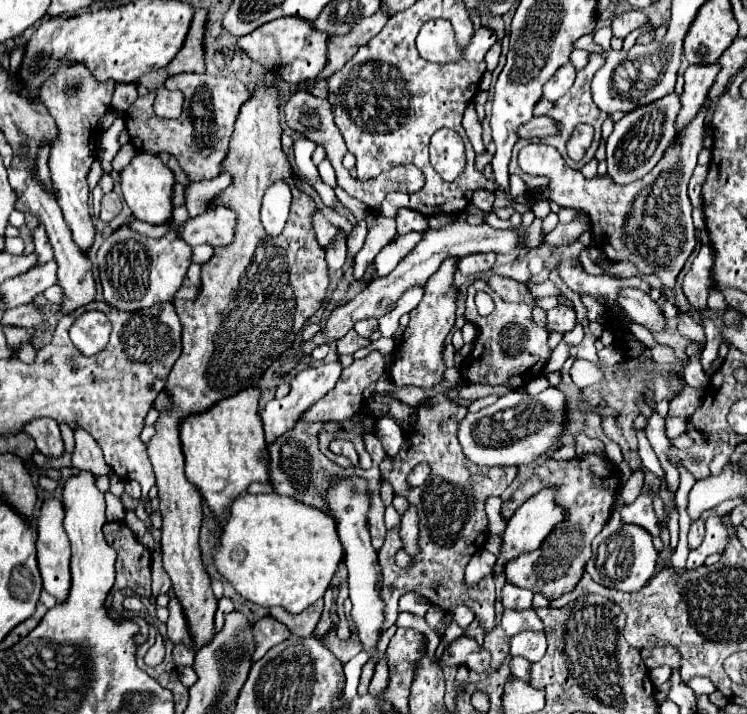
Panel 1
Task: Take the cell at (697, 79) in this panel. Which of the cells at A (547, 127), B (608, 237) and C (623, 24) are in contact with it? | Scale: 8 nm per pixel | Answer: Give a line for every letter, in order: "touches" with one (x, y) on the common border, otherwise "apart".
A: apart
B: touches (690, 122)
C: apart

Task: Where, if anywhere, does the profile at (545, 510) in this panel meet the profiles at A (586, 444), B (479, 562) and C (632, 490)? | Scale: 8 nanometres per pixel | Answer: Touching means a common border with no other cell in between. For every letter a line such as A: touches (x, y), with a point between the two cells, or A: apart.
A: apart
B: touches (494, 564)
C: apart

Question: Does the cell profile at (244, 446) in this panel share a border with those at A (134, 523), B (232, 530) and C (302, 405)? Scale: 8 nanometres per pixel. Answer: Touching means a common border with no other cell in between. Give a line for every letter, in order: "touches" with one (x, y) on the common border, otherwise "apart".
A: apart
B: touches (230, 506)
C: touches (263, 429)

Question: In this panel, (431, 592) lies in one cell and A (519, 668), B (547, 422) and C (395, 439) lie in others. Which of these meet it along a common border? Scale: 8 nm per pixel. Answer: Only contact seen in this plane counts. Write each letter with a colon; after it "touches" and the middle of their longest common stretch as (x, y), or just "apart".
A: apart
B: touches (468, 458)
C: touches (401, 446)

